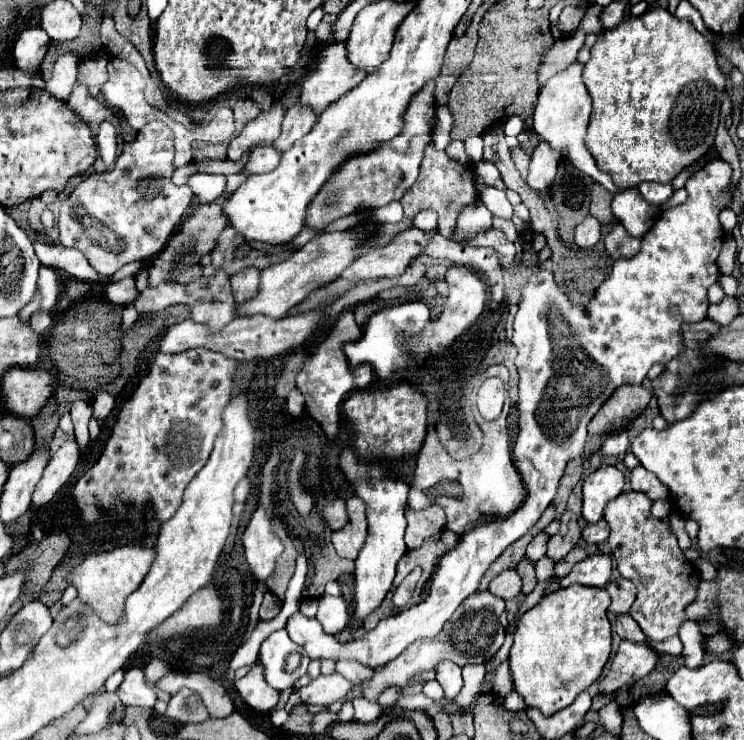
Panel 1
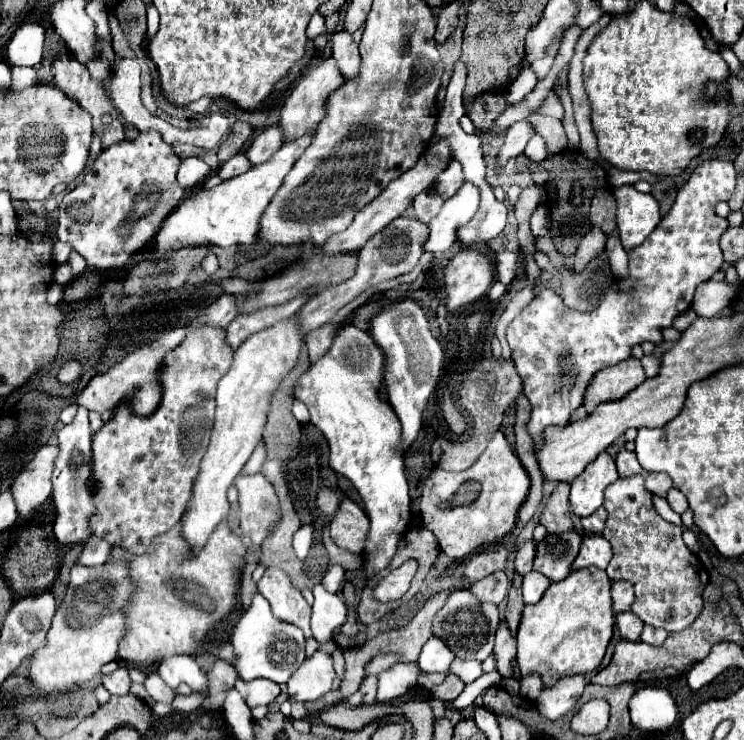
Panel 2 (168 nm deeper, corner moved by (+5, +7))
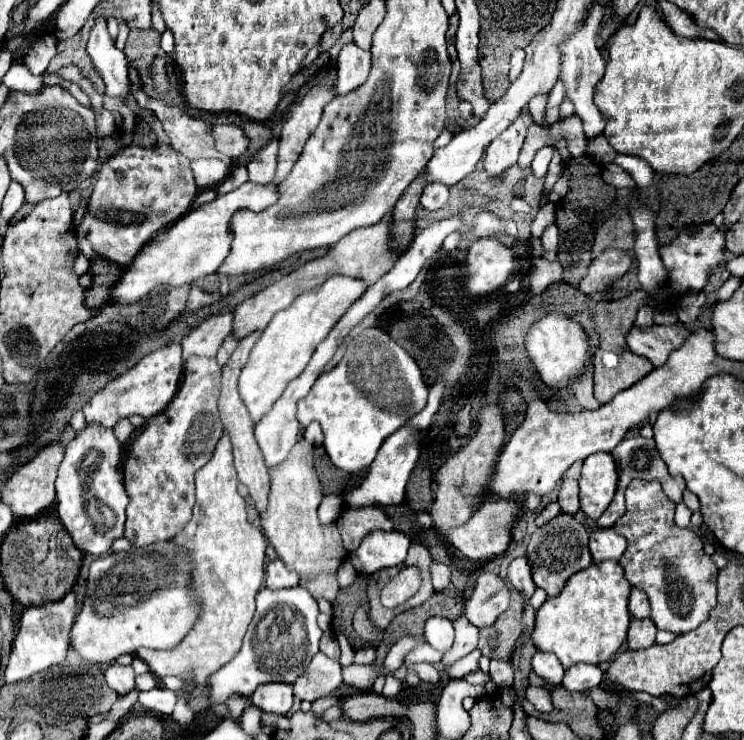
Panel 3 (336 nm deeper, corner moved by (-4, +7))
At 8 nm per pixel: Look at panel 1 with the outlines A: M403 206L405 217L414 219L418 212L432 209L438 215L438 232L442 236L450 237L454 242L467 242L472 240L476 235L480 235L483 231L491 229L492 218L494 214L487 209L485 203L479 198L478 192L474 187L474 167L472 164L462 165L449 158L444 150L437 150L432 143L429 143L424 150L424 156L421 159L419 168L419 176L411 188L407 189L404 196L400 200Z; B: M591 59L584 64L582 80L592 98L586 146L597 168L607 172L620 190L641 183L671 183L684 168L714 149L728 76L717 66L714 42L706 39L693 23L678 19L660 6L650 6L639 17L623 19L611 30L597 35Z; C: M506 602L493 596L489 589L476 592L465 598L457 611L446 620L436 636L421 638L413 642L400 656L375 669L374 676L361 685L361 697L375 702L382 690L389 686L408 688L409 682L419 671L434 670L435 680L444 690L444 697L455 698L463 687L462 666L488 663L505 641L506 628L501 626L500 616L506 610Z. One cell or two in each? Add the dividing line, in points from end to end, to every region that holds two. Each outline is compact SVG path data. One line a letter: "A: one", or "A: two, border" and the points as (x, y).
A: two, border (478, 198), (471, 200), (457, 214), (450, 236)
B: one
C: two, border (461, 667), (449, 659), (442, 659), (434, 666), (434, 669)

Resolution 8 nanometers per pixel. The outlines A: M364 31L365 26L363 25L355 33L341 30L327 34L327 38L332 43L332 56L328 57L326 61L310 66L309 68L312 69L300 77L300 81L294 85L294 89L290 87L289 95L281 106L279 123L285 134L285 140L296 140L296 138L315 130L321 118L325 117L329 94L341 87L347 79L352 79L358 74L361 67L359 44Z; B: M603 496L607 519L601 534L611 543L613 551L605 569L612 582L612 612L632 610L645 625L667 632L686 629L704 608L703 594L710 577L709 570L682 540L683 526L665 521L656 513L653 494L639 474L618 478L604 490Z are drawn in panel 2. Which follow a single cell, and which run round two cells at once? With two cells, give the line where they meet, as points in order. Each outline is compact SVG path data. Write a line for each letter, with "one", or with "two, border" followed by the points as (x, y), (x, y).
A: two, border (332, 55), (336, 66), (347, 78)
B: two, border (611, 580), (624, 578), (631, 584), (634, 594), (630, 606), (631, 609)

